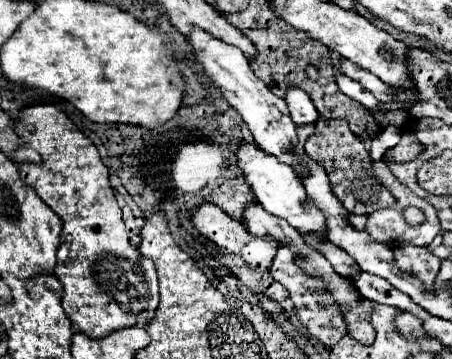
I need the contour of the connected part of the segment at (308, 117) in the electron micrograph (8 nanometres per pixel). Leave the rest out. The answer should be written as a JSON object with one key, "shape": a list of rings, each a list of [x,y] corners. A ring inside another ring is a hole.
{"shape":[[[290,86],[286,90],[286,96],[284,96],[288,108],[290,108],[290,116],[294,120],[294,124],[312,124],[316,122],[320,116],[310,100],[310,96],[298,88],[298,86]]]}

